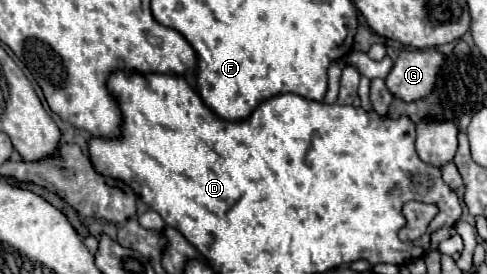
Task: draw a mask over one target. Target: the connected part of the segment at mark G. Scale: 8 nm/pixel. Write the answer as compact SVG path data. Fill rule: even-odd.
M403 50L385 78L395 98L413 102L431 94L443 56L435 50Z

